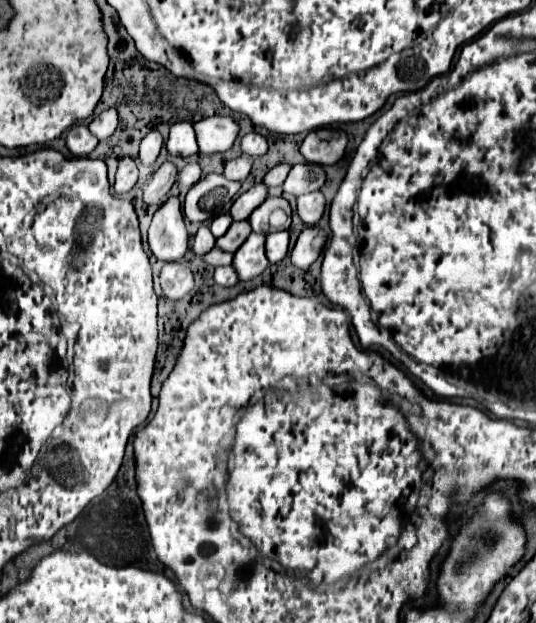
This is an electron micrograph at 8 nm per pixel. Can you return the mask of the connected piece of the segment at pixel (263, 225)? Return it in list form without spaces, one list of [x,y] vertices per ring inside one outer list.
[[[267,197],[249,217],[251,231],[261,233],[261,235],[269,235],[273,231],[271,229],[271,213],[277,211],[277,209],[283,209],[287,213],[287,221],[279,229],[287,229],[289,227],[289,211],[291,211],[289,203],[283,197]]]

